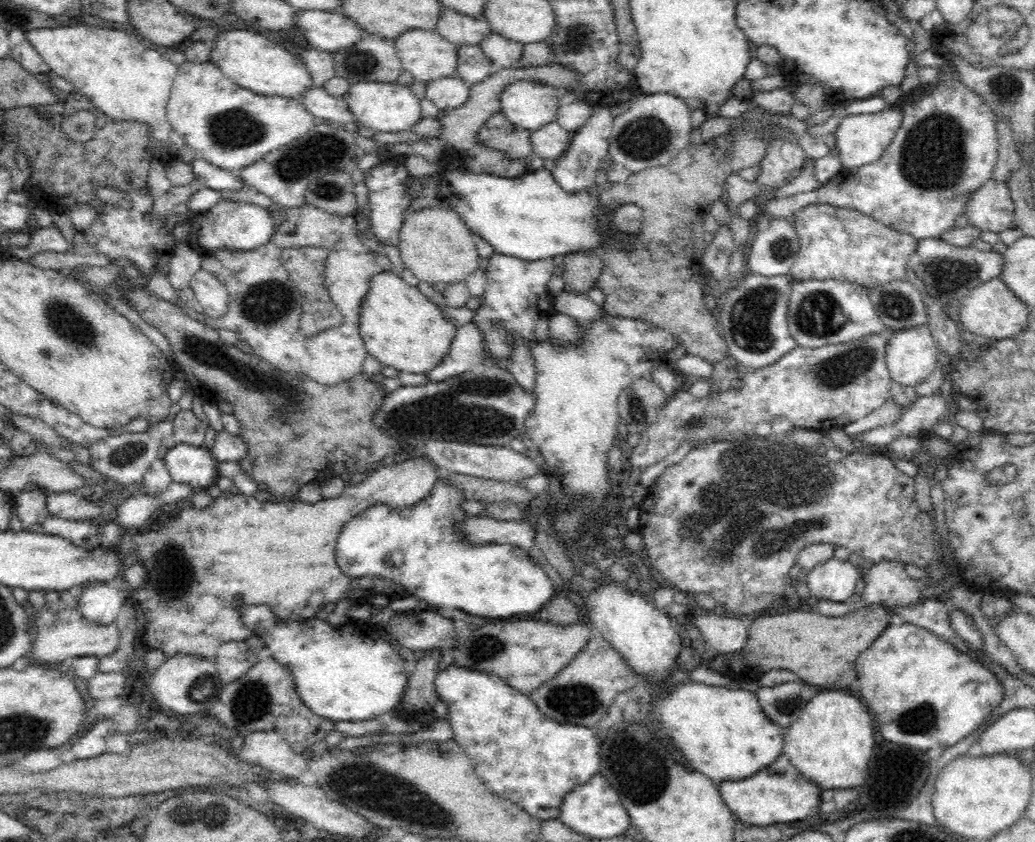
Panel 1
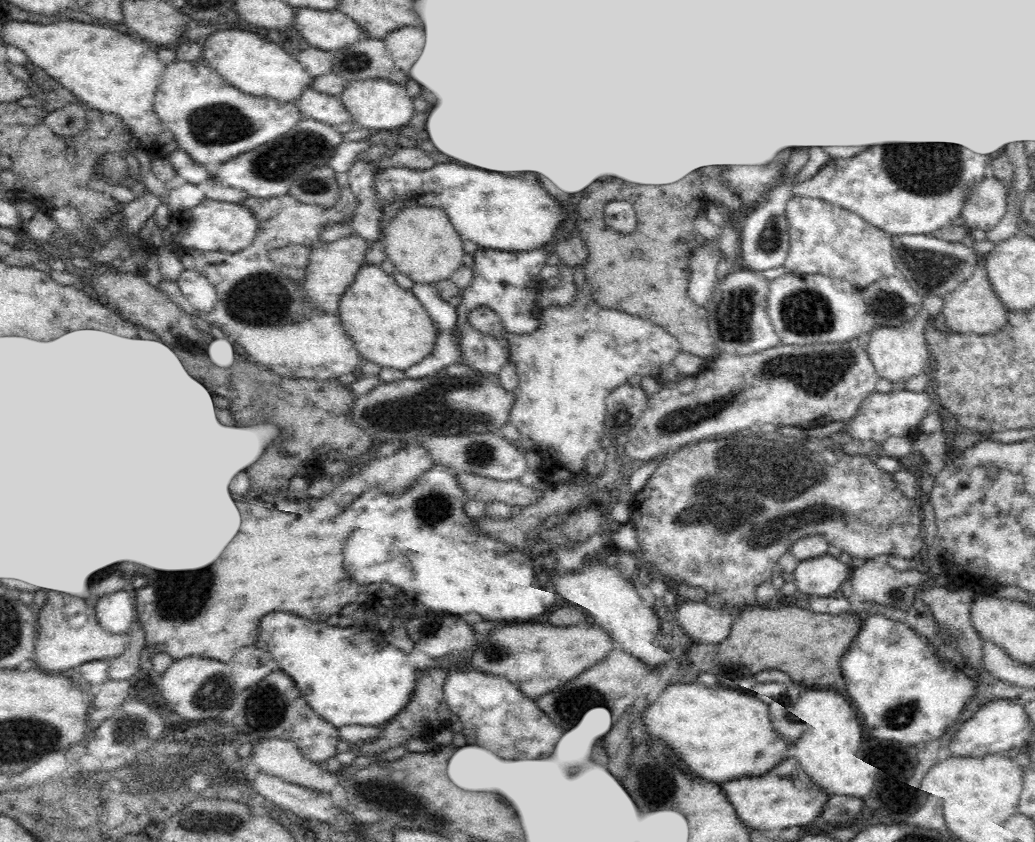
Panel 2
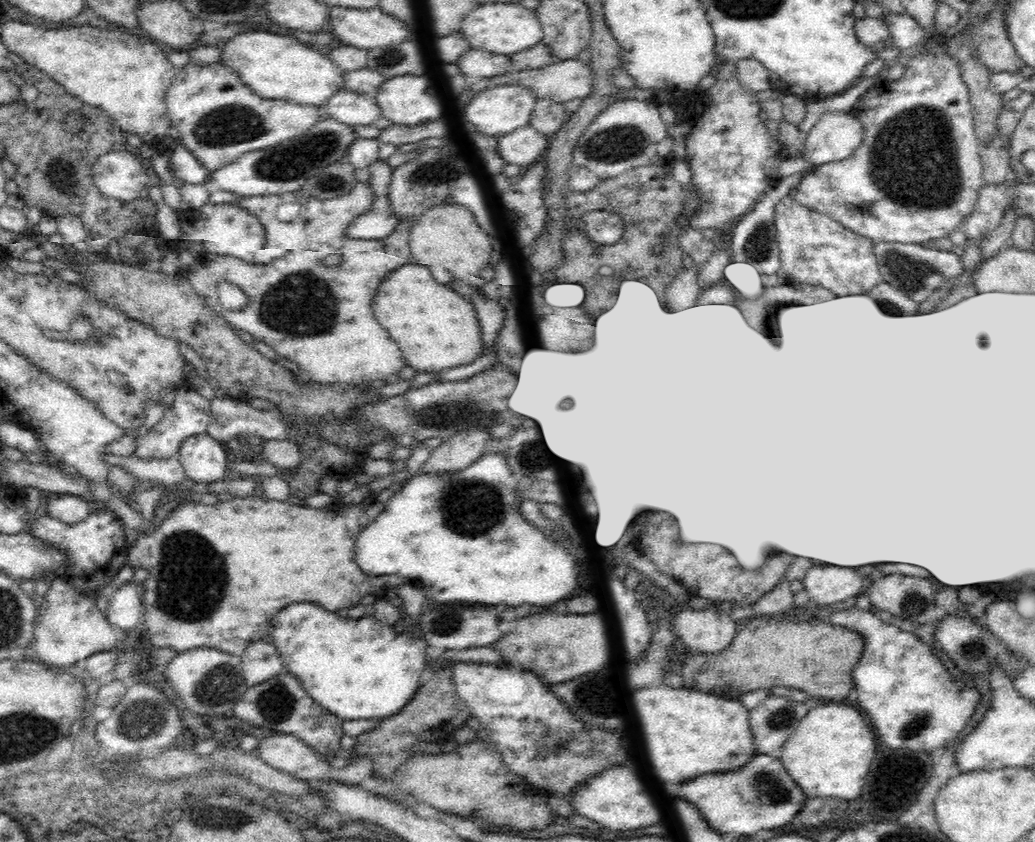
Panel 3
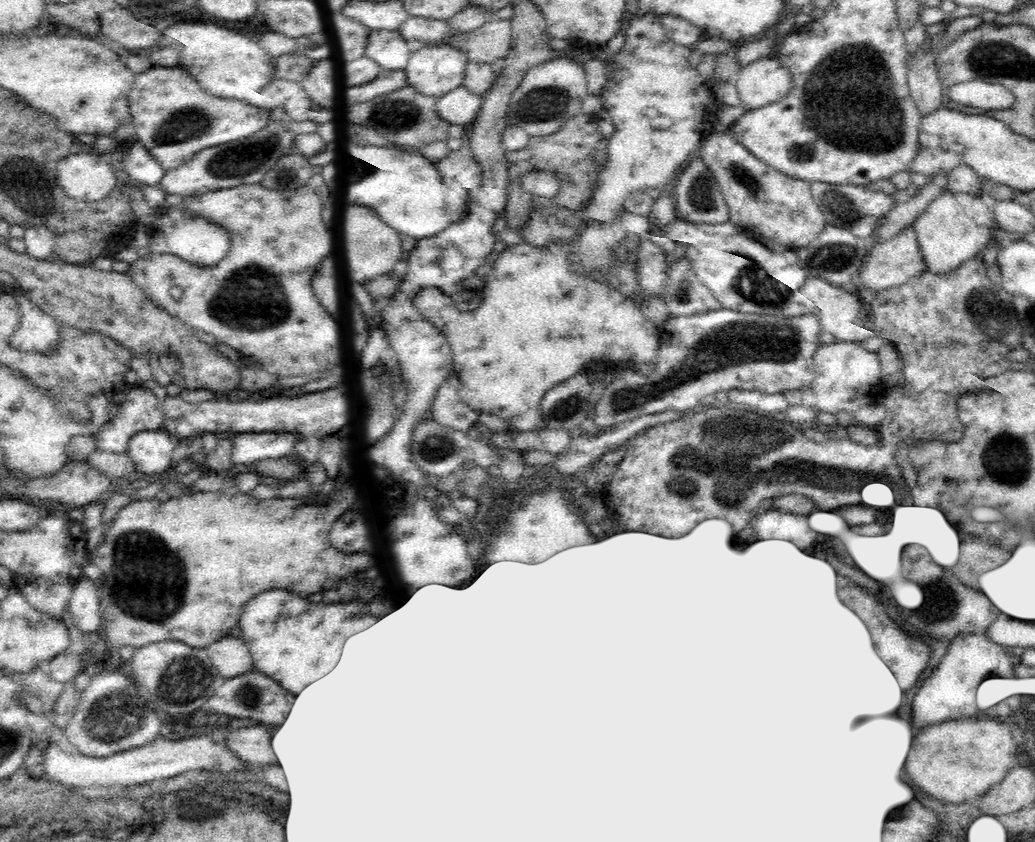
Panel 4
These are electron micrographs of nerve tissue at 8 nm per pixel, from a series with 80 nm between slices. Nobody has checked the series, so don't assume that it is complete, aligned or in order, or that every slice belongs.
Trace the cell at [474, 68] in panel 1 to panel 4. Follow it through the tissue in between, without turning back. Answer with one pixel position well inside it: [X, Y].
[388, 47]

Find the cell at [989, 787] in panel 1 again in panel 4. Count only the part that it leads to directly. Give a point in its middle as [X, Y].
[958, 761]

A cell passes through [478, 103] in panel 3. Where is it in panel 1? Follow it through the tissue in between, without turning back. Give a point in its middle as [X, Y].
[530, 105]

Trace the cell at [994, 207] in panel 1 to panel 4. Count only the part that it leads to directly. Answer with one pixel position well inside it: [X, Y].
[948, 139]

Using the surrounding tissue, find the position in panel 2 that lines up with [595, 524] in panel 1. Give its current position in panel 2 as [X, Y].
[583, 519]

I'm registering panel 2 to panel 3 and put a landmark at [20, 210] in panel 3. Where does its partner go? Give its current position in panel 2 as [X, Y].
[15, 208]

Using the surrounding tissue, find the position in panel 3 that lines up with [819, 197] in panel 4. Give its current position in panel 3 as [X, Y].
[877, 255]

